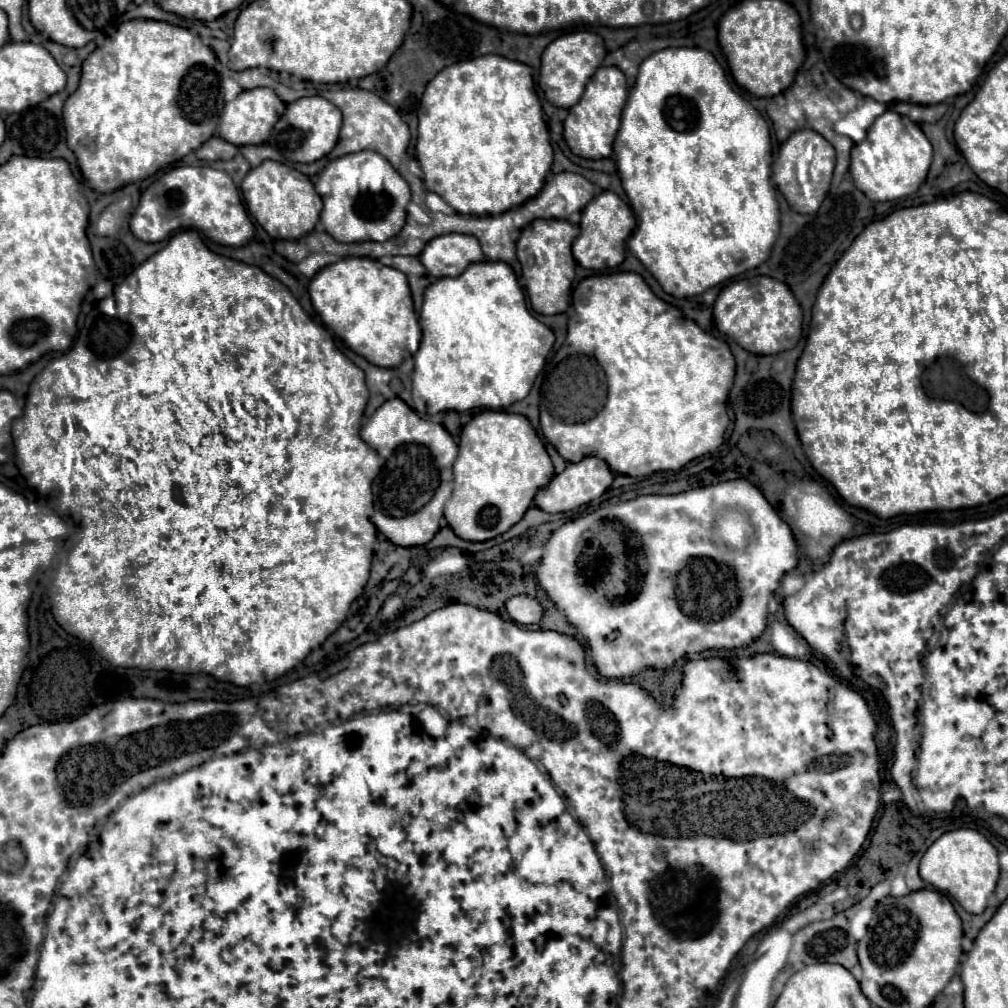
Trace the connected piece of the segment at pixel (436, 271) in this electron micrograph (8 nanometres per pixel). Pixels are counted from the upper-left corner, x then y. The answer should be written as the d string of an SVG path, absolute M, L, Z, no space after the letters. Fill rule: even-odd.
M447 233L431 239L419 259L433 277L457 277L467 265L483 261L485 255L473 235Z

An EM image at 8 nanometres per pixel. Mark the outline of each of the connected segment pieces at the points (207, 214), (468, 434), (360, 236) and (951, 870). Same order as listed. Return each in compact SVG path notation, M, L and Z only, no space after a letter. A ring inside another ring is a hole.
M175 167L161 175L143 191L141 203L129 225L133 235L147 243L163 241L169 233L181 227L191 227L205 233L215 243L241 247L253 237L255 231L231 177L225 171L211 167Z
M481 411L461 431L453 475L453 495L445 503L449 527L465 541L487 541L503 535L523 519L537 489L545 487L555 471L527 417L505 411Z
M359 151L333 159L317 175L315 189L323 199L321 223L325 231L339 243L385 243L405 225L411 189L407 181L391 167L391 163L375 151Z
M955 829L943 833L923 855L919 873L935 889L949 893L965 911L983 913L989 895L995 891L999 879L997 849L975 829Z

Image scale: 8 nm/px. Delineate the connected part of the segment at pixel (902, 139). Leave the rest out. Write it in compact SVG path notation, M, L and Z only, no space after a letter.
M885 111L875 119L867 139L853 147L849 173L855 187L861 189L871 201L893 201L909 197L919 189L927 177L931 159L933 149L921 127L895 111Z

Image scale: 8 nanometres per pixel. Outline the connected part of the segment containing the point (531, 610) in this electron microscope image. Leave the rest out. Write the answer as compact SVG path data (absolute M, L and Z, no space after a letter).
M517 595L517 597L507 599L505 609L507 609L509 619L519 623L519 625L537 623L541 619L541 615L543 615L541 605L537 601L533 601L533 599L529 599L527 595Z

